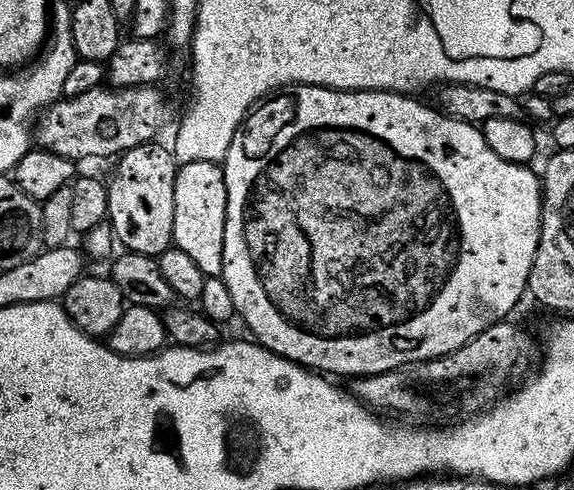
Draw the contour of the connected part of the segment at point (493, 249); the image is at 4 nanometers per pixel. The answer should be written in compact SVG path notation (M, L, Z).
M296 83L263 98L243 119L238 126L238 132L232 137L232 145L228 145L228 153L221 164L226 182L226 224L224 225L224 261L222 262L222 274L220 278L228 285L228 293L232 293L234 310L244 322L250 326L250 331L255 340L274 351L290 359L294 363L301 363L307 369L313 369L318 373L334 375L350 375L349 377L361 377L363 375L379 375L385 371L391 371L397 367L403 367L409 363L419 363L425 359L440 359L443 355L460 349L472 337L476 337L484 329L488 329L494 323L501 323L506 315L518 302L526 291L528 273L532 269L532 261L536 253L536 245L540 237L540 225L542 224L542 185L537 174L529 170L529 166L512 161L504 161L504 157L492 153L488 149L488 141L484 141L481 130L473 123L465 123L463 119L454 119L451 115L443 115L441 110L433 106L425 107L417 103L414 97L406 93L392 91L335 91L332 87L316 87L312 83Z

